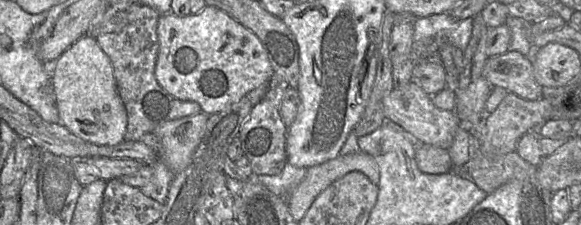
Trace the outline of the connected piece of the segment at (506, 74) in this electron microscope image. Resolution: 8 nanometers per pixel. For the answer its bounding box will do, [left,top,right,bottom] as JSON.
[483,51,543,100]

